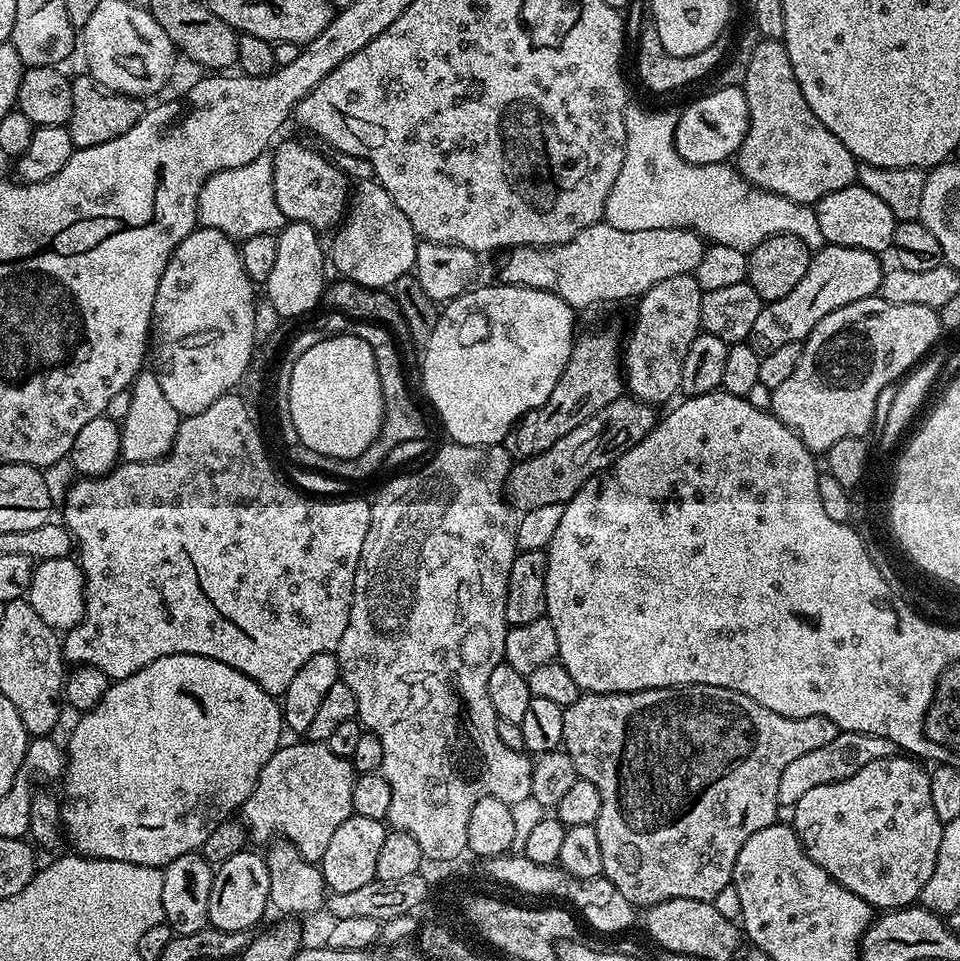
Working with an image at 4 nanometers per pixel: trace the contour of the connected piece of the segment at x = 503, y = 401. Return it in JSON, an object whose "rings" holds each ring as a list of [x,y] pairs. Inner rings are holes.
{"rings":[[[491,282],[485,288],[473,287],[467,290],[456,299],[452,299],[443,305],[438,322],[434,326],[434,335],[430,337],[430,342],[423,344],[426,350],[424,367],[426,368],[425,385],[428,392],[432,392],[432,400],[436,408],[440,408],[442,418],[448,420],[448,429],[450,434],[447,439],[453,444],[465,444],[466,446],[478,446],[483,448],[490,444],[503,444],[504,439],[508,437],[508,432],[526,415],[530,410],[542,406],[546,398],[550,398],[550,390],[558,386],[558,378],[562,378],[562,370],[572,353],[572,345],[576,332],[576,320],[574,310],[562,298],[558,298],[555,293],[537,288],[524,288],[521,284],[501,284]]]}

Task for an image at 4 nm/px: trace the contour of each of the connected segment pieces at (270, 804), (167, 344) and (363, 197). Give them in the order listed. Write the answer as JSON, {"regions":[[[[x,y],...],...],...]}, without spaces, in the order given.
{"regions":[[[[285,743],[276,749],[270,762],[262,766],[256,788],[242,809],[242,823],[249,841],[256,843],[257,840],[264,846],[279,834],[307,860],[319,862],[338,826],[354,814],[352,799],[358,773],[349,757],[334,754],[327,743],[303,743]]],[[[198,226],[176,247],[174,254],[166,262],[166,270],[158,282],[158,294],[154,294],[152,330],[150,333],[150,360],[151,363],[152,360],[156,363],[154,371],[158,382],[162,386],[162,394],[166,394],[167,400],[170,401],[170,406],[174,406],[174,410],[178,410],[181,417],[198,414],[202,410],[206,410],[206,406],[210,406],[218,398],[229,395],[241,383],[243,375],[249,365],[253,363],[256,338],[256,309],[258,307],[255,291],[257,292],[257,289],[254,287],[252,279],[248,277],[246,270],[242,266],[242,258],[240,257],[237,241],[213,228]]],[[[375,179],[359,181],[354,192],[342,223],[335,229],[332,248],[330,244],[330,264],[345,280],[384,290],[413,271],[418,237],[410,226],[410,218],[394,206],[394,198],[390,198]]]]}

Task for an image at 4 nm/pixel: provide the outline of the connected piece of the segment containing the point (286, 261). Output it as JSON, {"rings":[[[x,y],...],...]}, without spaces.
{"rings":[[[288,222],[280,229],[276,236],[278,242],[278,254],[274,261],[274,270],[270,274],[266,285],[267,303],[274,306],[274,310],[281,318],[288,316],[304,316],[311,310],[315,304],[321,303],[324,290],[326,287],[326,279],[324,280],[324,264],[326,268],[326,248],[320,245],[321,233],[306,222]]]}

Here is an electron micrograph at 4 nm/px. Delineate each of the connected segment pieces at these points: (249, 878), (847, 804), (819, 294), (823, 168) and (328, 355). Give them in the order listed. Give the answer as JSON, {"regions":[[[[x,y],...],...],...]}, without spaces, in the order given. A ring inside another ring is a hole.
{"regions":[[[[245,850],[234,854],[234,858],[226,858],[212,873],[212,885],[210,886],[210,906],[208,907],[208,923],[218,930],[227,932],[247,933],[264,916],[264,911],[269,911],[270,901],[270,870],[267,859],[253,850]]],[[[904,754],[870,762],[842,782],[814,786],[795,805],[792,827],[806,854],[876,910],[915,905],[938,862],[944,825],[934,814],[928,772],[919,766]]],[[[825,244],[815,249],[810,266],[806,266],[806,275],[798,281],[798,286],[794,286],[786,298],[767,301],[761,307],[746,343],[759,356],[765,356],[770,350],[778,350],[778,346],[786,346],[786,342],[803,342],[826,314],[834,314],[834,310],[842,310],[842,306],[850,306],[850,302],[879,293],[886,271],[880,260],[877,253],[861,248]]],[[[761,38],[758,46],[754,46],[742,87],[748,107],[748,129],[734,164],[745,180],[767,192],[809,206],[826,194],[834,194],[834,190],[851,188],[857,183],[856,157],[818,122],[814,110],[810,110],[802,86],[794,78],[790,54],[786,54],[781,41]]],[[[328,336],[294,365],[289,410],[299,443],[336,459],[356,459],[380,433],[386,420],[374,350],[362,338]]]]}

